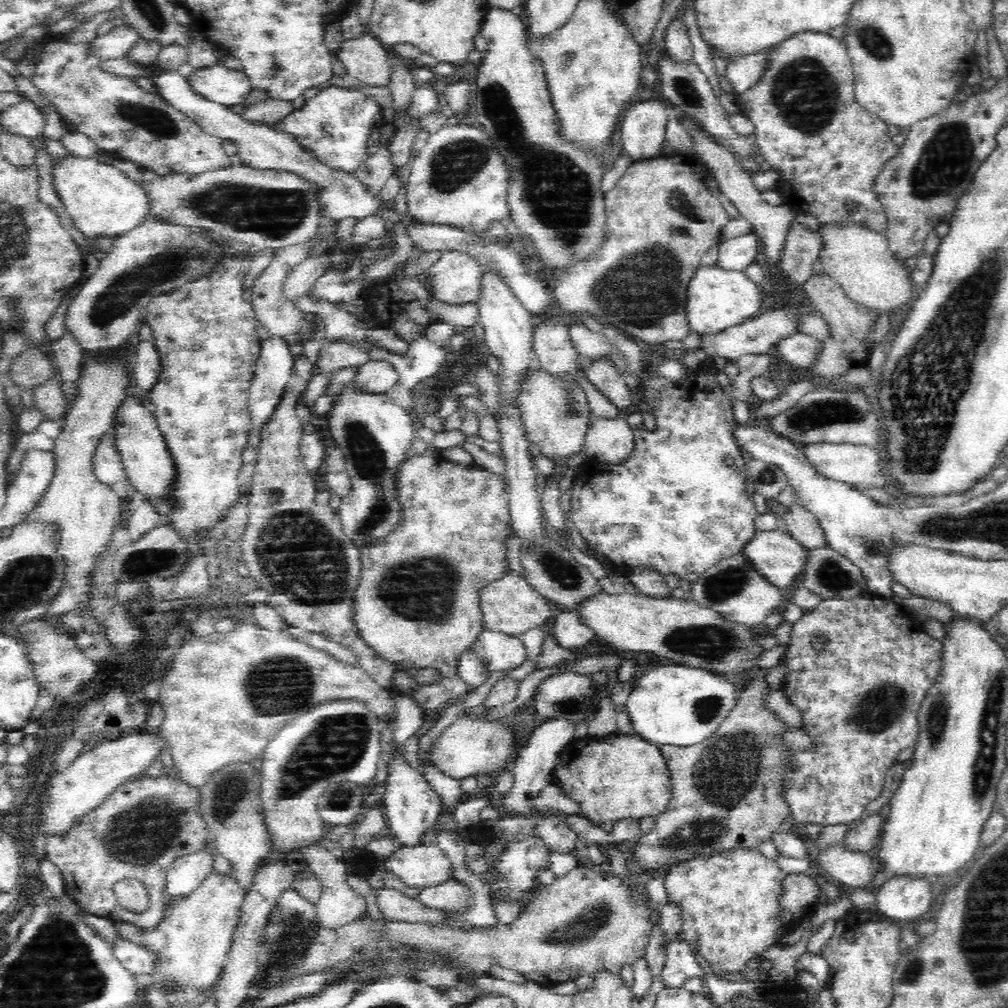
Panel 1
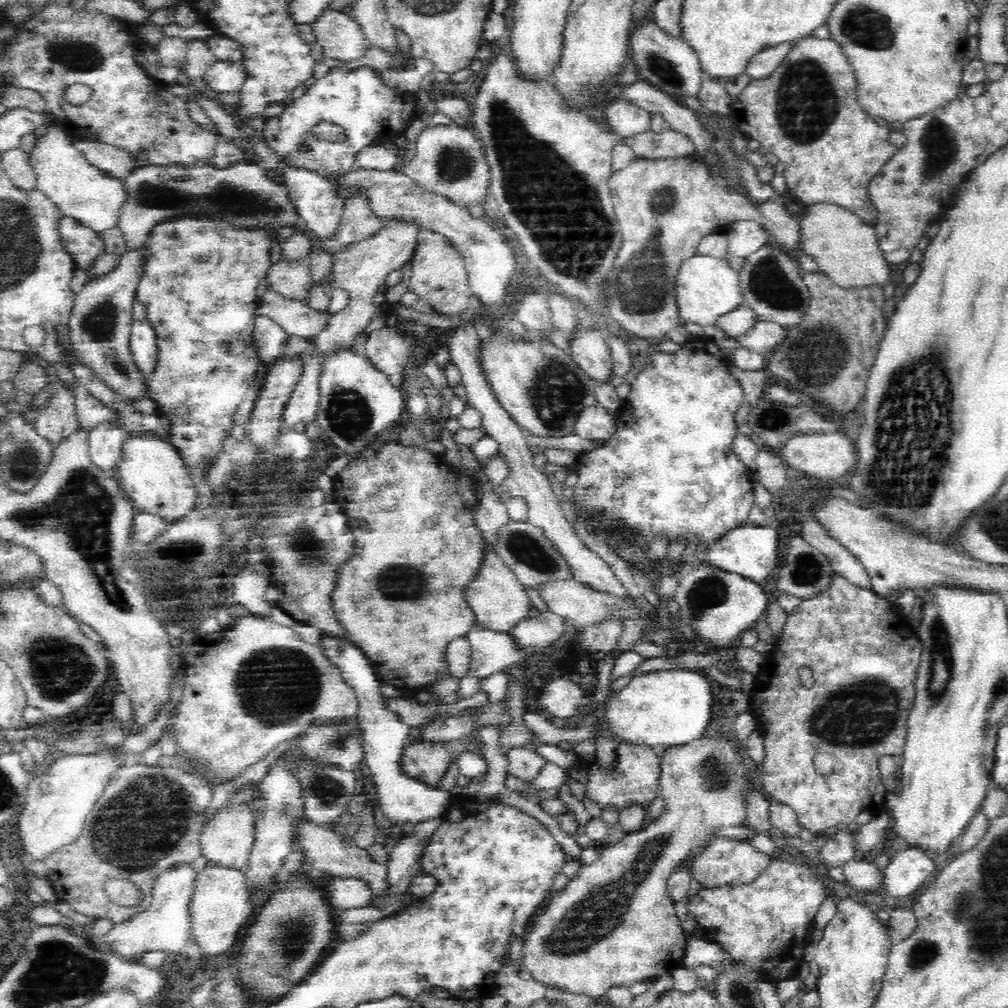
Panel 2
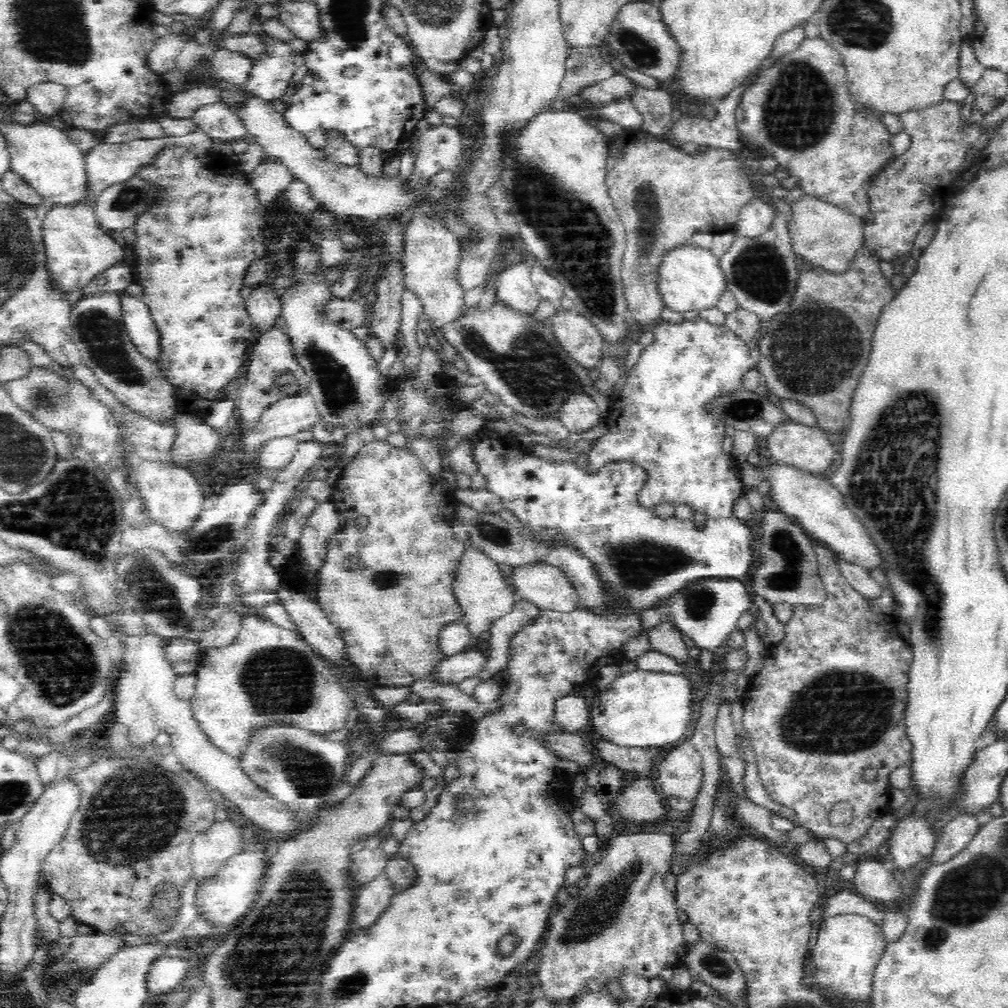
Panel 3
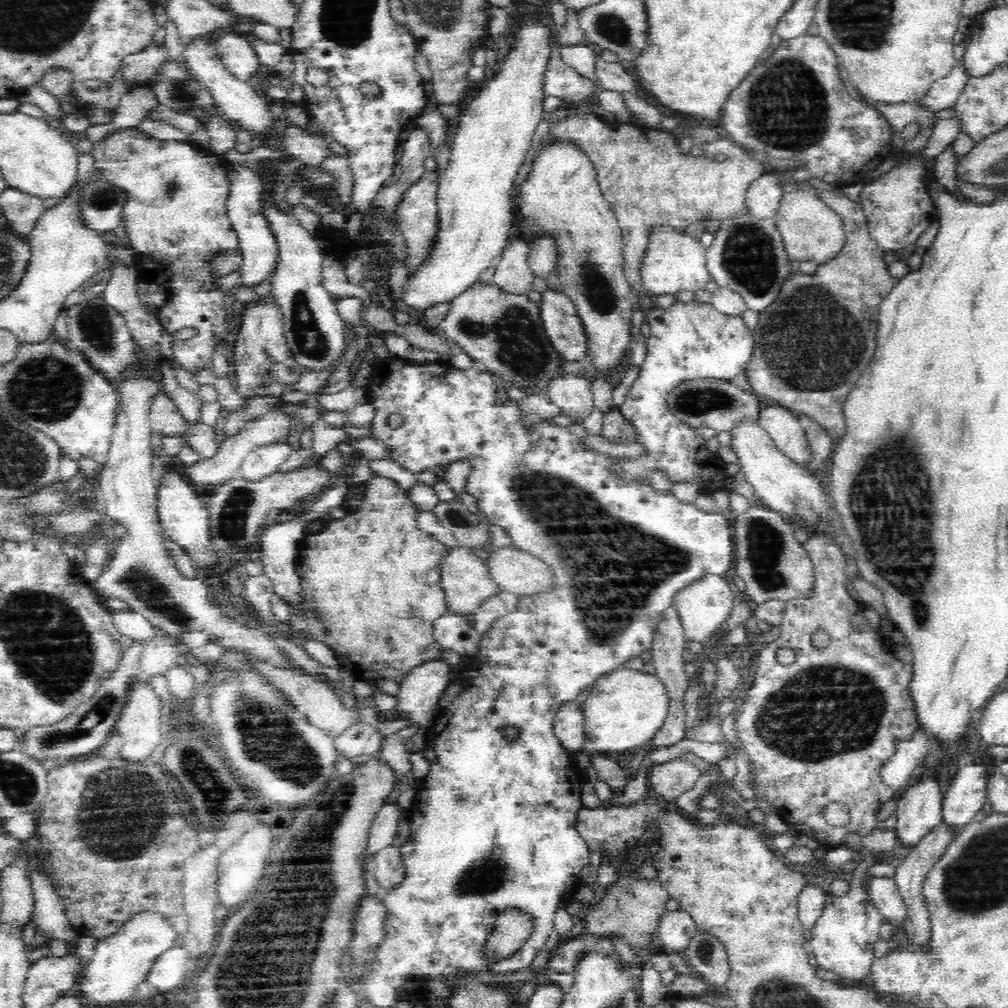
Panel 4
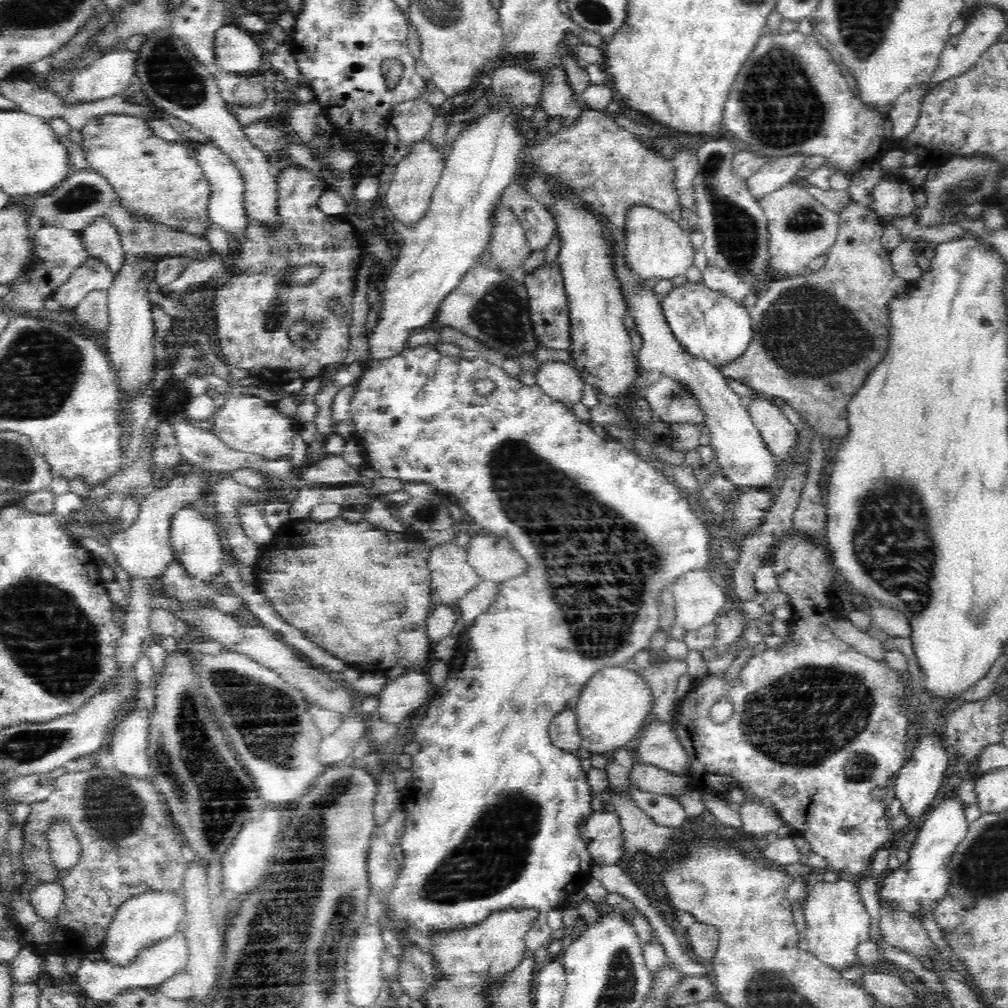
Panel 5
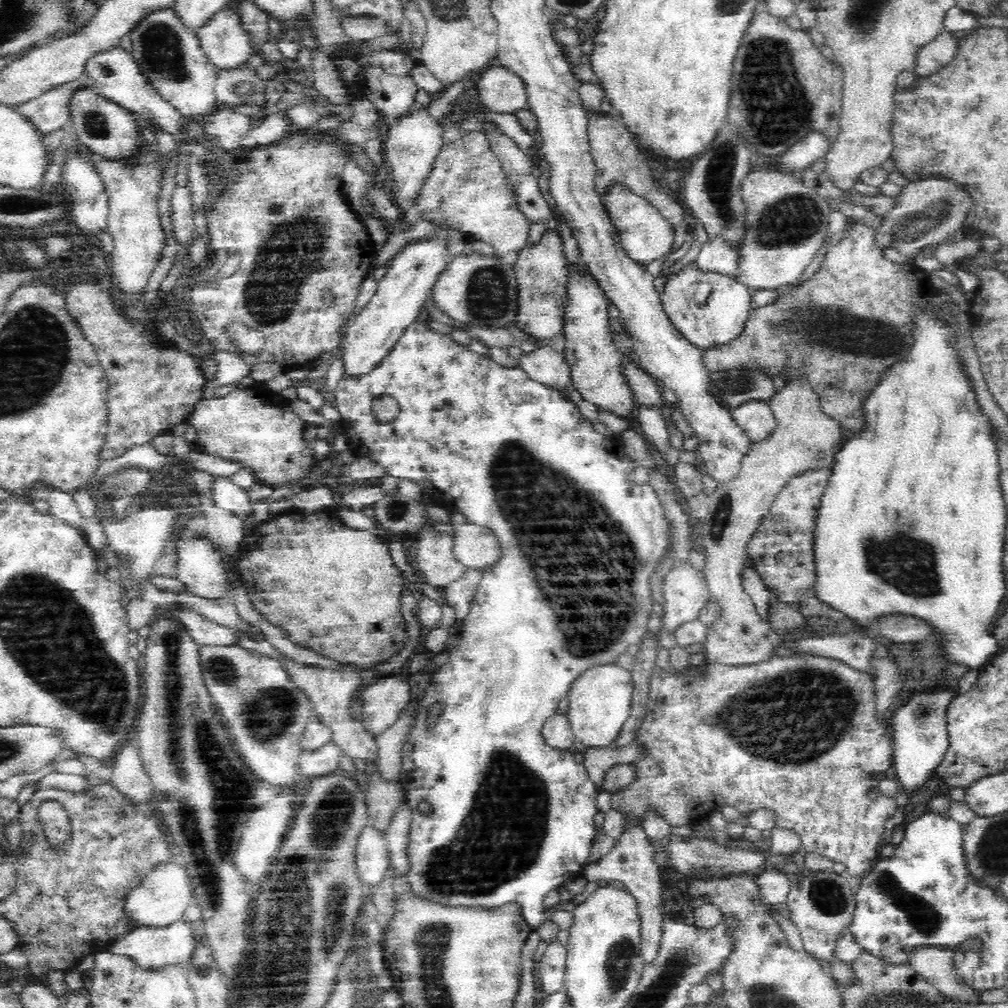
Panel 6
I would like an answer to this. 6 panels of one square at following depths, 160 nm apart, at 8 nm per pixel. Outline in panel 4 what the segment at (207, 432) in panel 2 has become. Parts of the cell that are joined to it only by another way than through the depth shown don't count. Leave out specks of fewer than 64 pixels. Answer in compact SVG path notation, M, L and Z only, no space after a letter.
M128 128L126 130L120 130L116 134L112 134L110 137L104 137L101 142L94 143L93 151L91 152L95 160L95 168L99 168L101 176L104 180L111 182L114 186L123 188L127 192L128 202L124 206L124 218L123 224L127 232L128 246L136 253L135 265L139 271L139 280L149 283L156 283L160 285L162 293L168 297L166 304L156 309L156 317L160 321L160 324L170 333L170 335L178 334L180 330L184 328L193 328L196 330L194 337L187 340L173 339L172 341L172 360L180 365L180 368L190 372L192 376L197 375L204 369L210 369L212 371L212 356L215 353L217 345L225 343L227 336L231 334L231 331L235 327L235 316L233 312L228 311L225 300L230 299L230 294L220 291L218 288L217 280L222 277L215 272L213 268L213 258L228 251L239 251L239 238L236 230L231 225L230 219L228 219L228 198L231 186L231 180L228 178L228 170L226 170L226 159L222 155L216 155L208 150L204 150L199 147L192 146L188 141L178 142L178 140L156 140L156 138L148 138L146 134L138 132L137 128Z

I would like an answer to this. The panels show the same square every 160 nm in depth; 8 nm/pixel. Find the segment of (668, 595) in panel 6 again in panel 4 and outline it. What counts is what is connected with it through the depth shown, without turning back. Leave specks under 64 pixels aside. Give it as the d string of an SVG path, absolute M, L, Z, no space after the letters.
M708 575L688 585L675 596L676 611L685 630L685 637L690 642L712 644L712 638L716 638L720 626L732 616L734 610L734 594L730 584L723 577Z

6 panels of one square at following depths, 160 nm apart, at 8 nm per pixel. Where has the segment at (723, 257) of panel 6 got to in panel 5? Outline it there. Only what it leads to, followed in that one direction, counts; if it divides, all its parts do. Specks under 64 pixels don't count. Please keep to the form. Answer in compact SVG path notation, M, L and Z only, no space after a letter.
M707 267L703 272L703 283L714 293L726 296L738 304L741 304L745 296L750 293L748 285L740 281L740 277L736 277L728 269Z

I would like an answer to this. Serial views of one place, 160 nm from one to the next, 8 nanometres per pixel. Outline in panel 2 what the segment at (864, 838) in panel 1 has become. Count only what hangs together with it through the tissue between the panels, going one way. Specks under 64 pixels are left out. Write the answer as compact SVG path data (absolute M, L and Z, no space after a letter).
M850 830L841 831L841 835L836 839L826 839L826 842L819 850L817 858L826 866L841 867L849 860L856 858L857 842L855 834Z

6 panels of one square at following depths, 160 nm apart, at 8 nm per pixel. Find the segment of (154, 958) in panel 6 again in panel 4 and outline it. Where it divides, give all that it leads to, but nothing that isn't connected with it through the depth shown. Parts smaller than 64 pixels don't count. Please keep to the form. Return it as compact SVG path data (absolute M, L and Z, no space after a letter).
M175 946L161 954L148 971L146 982L161 992L174 991L182 986L188 968L188 952L184 946Z

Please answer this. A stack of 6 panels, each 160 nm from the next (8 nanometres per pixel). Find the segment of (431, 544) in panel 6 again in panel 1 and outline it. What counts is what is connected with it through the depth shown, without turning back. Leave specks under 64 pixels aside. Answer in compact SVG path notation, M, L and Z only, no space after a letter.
M513 572L506 574L502 580L496 580L490 586L486 586L480 594L480 605L482 605L486 629L518 638L529 630L551 624L556 613L552 607L548 606L546 597L530 587L525 578Z

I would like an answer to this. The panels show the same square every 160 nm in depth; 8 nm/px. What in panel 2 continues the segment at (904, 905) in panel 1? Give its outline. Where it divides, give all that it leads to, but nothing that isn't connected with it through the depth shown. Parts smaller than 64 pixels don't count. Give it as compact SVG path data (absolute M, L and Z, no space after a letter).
M907 847L890 859L880 874L883 893L892 898L917 895L928 884L935 868L934 862L924 851Z

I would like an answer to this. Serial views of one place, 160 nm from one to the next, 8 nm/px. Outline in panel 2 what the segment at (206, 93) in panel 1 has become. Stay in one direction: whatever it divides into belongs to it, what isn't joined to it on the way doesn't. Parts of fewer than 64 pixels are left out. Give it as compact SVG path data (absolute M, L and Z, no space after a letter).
M216 62L208 68L203 77L207 88L215 94L234 94L240 92L247 80L245 67L240 62Z

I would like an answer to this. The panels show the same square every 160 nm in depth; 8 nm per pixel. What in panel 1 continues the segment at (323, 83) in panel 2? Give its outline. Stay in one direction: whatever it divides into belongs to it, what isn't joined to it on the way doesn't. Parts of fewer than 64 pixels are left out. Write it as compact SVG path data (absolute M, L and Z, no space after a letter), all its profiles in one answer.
M333 85L322 90L316 98L299 102L295 112L277 123L276 131L294 135L300 147L308 147L322 164L346 172L355 172L369 157L366 152L372 129L386 127L381 107L372 98L366 98L362 92Z

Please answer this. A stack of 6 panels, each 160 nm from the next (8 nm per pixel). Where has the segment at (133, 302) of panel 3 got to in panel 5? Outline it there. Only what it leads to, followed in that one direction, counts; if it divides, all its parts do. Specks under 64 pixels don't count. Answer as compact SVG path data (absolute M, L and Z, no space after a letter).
M107 218L96 219L82 232L82 240L91 256L106 263L116 278L127 261L116 227Z

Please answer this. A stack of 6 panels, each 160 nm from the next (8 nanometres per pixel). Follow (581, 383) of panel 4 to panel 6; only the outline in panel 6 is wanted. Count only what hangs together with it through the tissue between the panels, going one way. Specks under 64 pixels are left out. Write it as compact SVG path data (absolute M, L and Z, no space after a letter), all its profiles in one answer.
M550 346L540 348L531 354L523 354L518 366L522 367L532 380L556 390L566 392L565 388L568 384L572 384L571 368L565 359L564 352L556 352L556 350L553 350Z

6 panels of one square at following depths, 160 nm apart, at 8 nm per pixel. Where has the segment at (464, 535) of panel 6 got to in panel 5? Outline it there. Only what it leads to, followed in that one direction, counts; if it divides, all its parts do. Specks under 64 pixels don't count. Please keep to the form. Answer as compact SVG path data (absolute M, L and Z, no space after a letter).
M478 533L471 538L466 550L468 565L472 566L482 581L501 586L528 572L528 563L505 538Z

